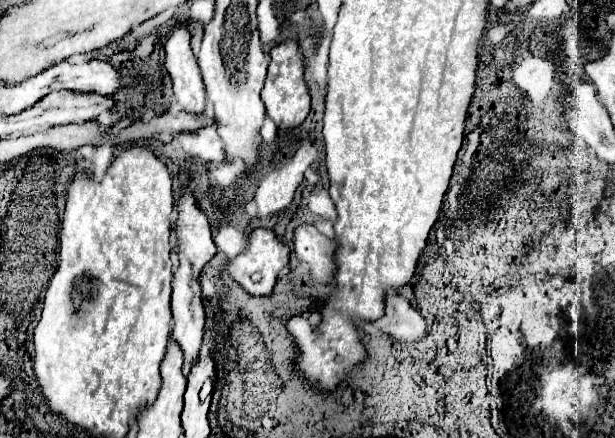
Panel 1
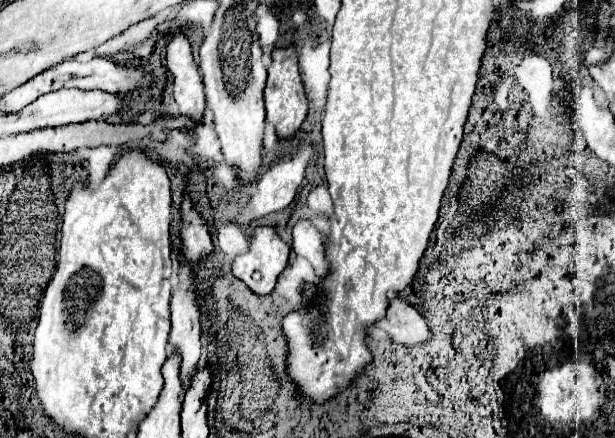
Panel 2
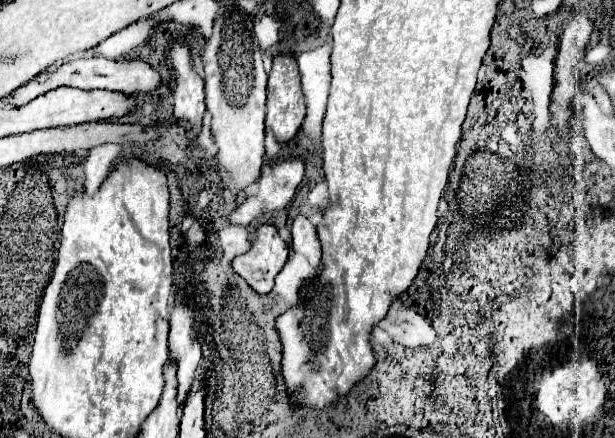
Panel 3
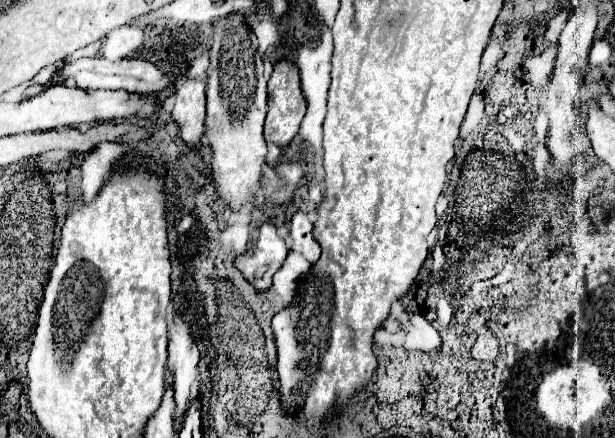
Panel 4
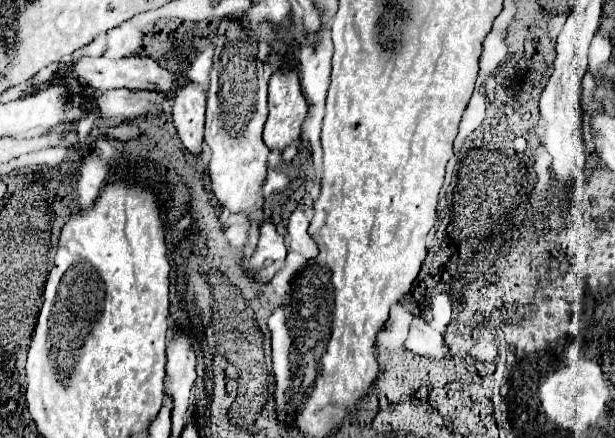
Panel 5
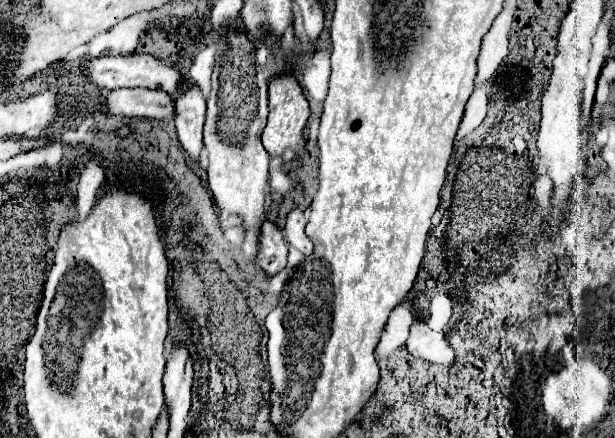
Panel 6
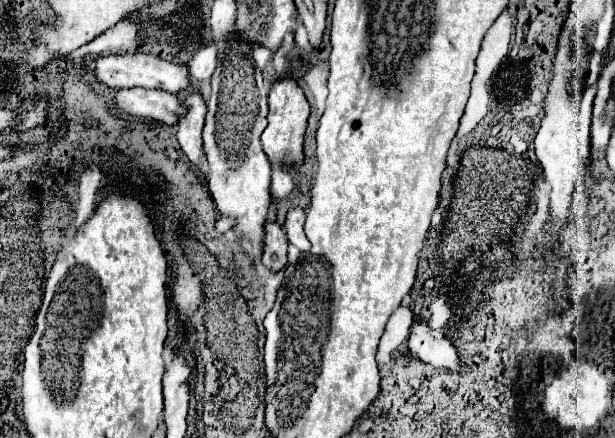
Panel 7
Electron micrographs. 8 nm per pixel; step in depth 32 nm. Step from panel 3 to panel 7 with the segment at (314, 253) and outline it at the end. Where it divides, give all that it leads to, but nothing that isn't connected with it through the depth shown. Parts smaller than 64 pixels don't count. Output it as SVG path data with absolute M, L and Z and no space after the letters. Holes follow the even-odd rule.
M294 206L286 214L284 230L286 230L290 244L294 244L298 250L308 252L308 238L304 234L304 220L306 220L306 210L300 206Z

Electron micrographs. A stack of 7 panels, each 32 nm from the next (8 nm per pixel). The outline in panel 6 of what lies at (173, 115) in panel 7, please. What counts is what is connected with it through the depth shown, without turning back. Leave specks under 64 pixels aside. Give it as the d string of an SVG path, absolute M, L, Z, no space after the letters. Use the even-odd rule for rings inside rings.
M132 88L132 90L112 90L106 96L106 108L112 116L134 116L134 118L156 118L174 120L176 100L164 90Z

